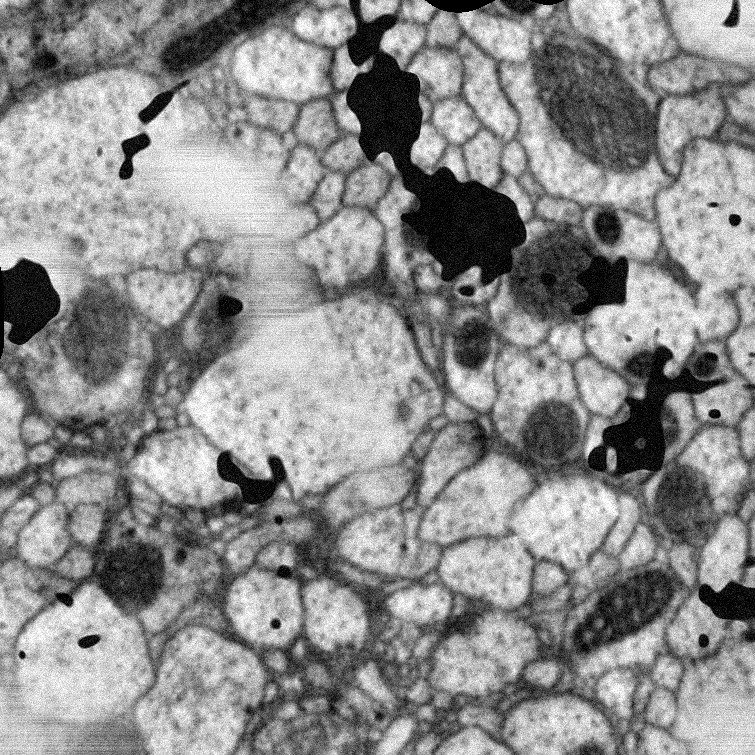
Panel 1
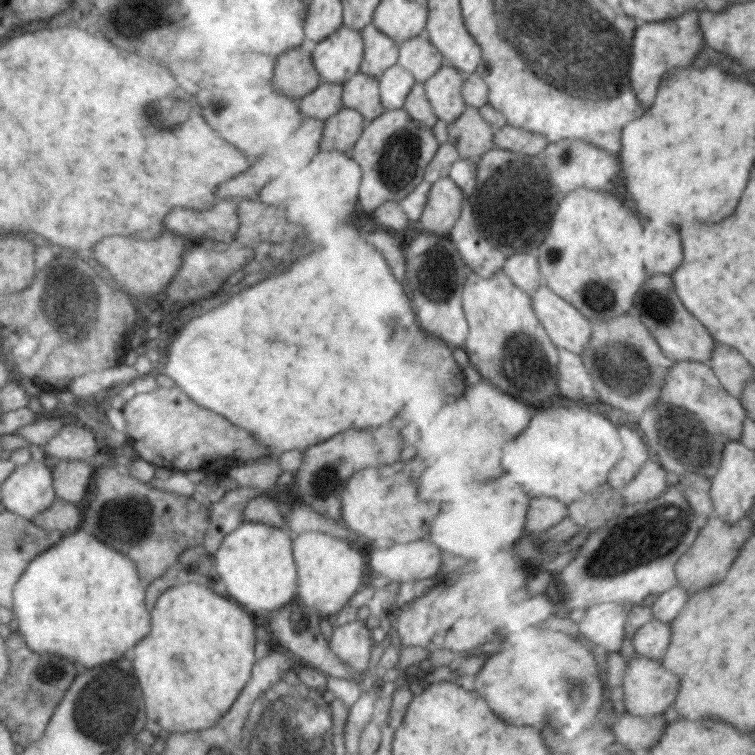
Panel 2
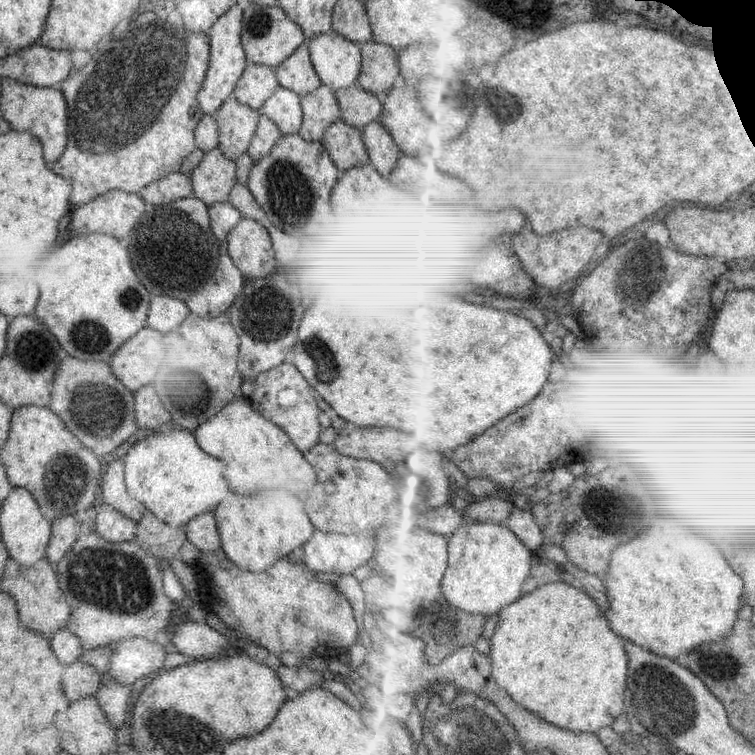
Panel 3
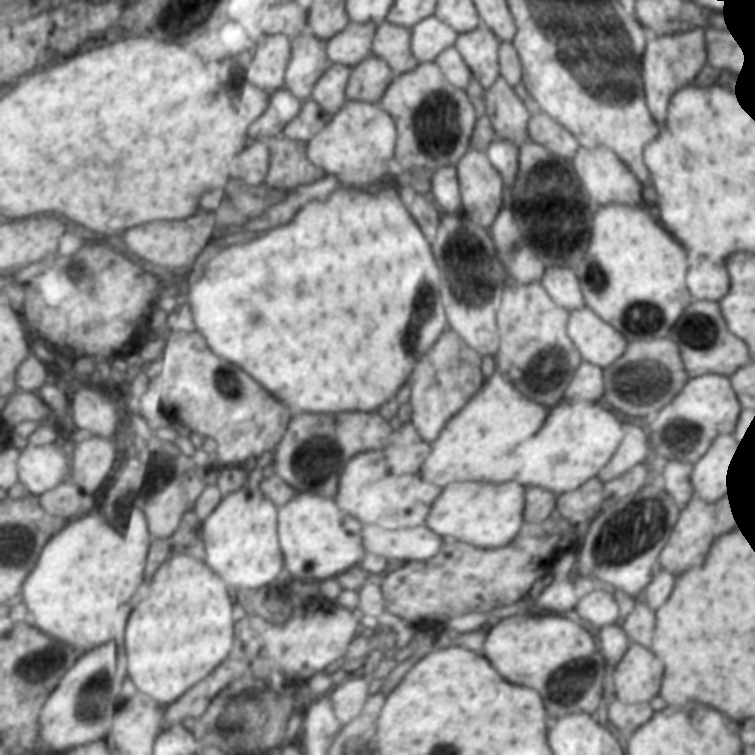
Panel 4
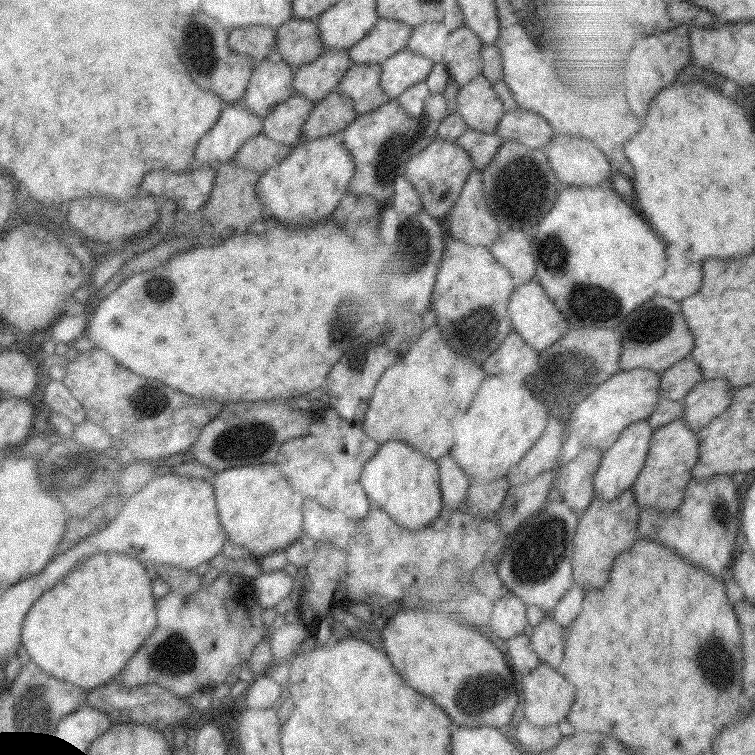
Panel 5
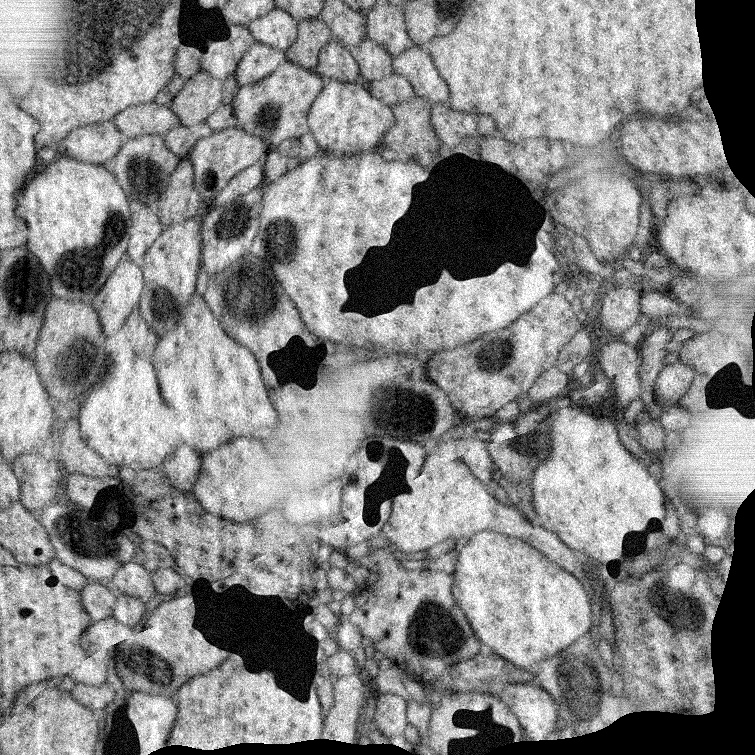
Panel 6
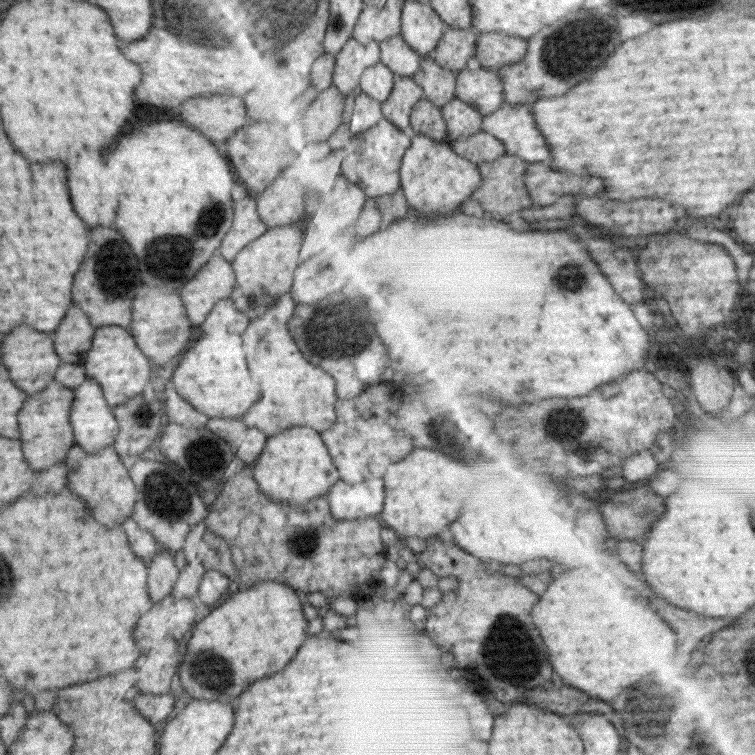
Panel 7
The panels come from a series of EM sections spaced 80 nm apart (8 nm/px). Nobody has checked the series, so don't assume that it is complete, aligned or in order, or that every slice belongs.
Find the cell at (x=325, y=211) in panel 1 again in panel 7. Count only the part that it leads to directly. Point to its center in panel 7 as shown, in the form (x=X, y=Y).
(x=461, y=122)

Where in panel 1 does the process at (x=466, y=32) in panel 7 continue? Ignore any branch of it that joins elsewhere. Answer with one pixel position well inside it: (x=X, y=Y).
(x=314, y=126)

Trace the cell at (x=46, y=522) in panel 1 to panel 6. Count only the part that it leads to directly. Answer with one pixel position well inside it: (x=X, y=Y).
(x=673, y=381)

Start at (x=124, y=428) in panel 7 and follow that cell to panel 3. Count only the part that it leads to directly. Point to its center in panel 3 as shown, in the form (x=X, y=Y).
(x=64, y=535)

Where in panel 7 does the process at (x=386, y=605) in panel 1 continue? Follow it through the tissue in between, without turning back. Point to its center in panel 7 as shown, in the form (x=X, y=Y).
(x=345, y=500)

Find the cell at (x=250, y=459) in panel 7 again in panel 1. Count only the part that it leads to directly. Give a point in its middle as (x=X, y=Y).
(x=546, y=578)

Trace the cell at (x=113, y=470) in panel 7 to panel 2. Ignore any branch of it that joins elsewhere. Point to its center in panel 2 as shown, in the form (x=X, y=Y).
(x=706, y=562)

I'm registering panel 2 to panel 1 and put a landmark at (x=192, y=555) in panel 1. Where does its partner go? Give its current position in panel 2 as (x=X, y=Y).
(x=183, y=510)

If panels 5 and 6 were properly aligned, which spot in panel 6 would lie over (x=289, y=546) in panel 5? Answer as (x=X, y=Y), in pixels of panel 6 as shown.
(x=327, y=547)

